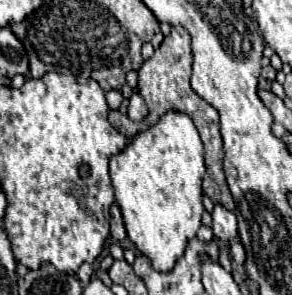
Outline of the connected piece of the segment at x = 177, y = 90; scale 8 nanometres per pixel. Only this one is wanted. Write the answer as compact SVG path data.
M176 25L172 27L170 35L164 37L164 41L160 43L160 47L154 51L154 55L142 63L142 67L138 69L138 93L142 95L142 99L146 101L148 105L148 115L146 119L142 121L132 121L132 119L126 119L126 115L118 113L118 111L110 111L108 113L108 121L122 133L126 135L128 139L134 137L134 133L146 129L148 125L156 123L158 117L170 109L176 109L176 111L182 111L186 115L192 117L196 129L200 131L200 139L204 143L204 149L206 149L206 155L204 155L204 161L206 161L206 177L204 177L204 185L202 185L202 191L204 195L208 195L214 203L220 203L224 205L226 209L234 211L234 199L228 191L228 183L226 183L226 177L224 177L224 171L222 171L222 161L224 161L224 149L222 149L222 137L220 137L220 131L218 131L218 111L208 105L200 95L194 93L194 89L190 87L190 73L192 73L192 51L190 51L190 35L184 27Z

